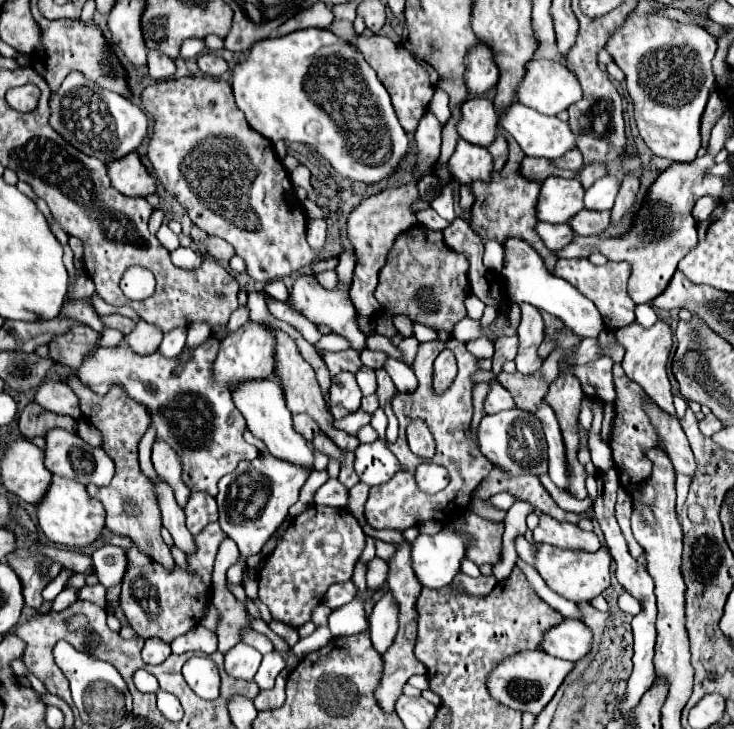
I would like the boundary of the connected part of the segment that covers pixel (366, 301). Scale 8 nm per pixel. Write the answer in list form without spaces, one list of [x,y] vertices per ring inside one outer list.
[[[405,183],[397,189],[385,189],[377,195],[371,195],[367,199],[363,199],[359,203],[359,207],[349,215],[347,219],[347,237],[351,241],[351,247],[355,251],[355,271],[353,271],[353,285],[351,285],[351,299],[355,303],[355,309],[361,315],[367,317],[379,317],[381,315],[381,307],[377,305],[377,299],[373,297],[373,291],[377,287],[377,277],[379,277],[379,269],[385,265],[389,247],[393,247],[393,239],[397,239],[397,235],[401,231],[407,231],[409,227],[413,227],[417,223],[415,213],[411,211],[411,205],[419,199],[417,195],[417,185]]]

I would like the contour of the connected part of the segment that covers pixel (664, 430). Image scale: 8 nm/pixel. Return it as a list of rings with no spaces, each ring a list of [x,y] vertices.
[[[645,399],[645,409],[649,411],[649,419],[653,419],[653,425],[657,427],[657,435],[661,435],[661,447],[671,457],[675,471],[693,477],[695,457],[693,457],[691,445],[689,445],[681,425],[679,425],[679,419],[665,415],[665,411],[659,411],[659,407],[655,407],[655,403],[651,399]]]

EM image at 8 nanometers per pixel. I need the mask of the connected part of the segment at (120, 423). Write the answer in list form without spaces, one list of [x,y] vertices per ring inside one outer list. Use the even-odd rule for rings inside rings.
[[[75,375],[67,377],[67,385],[79,397],[81,409],[89,409],[85,417],[91,425],[95,425],[103,433],[103,449],[115,461],[115,467],[117,467],[111,485],[107,487],[87,485],[89,495],[101,501],[107,511],[107,529],[115,535],[129,537],[153,561],[161,563],[165,569],[173,569],[175,561],[171,557],[169,547],[161,539],[161,511],[157,507],[157,499],[153,499],[153,483],[141,473],[139,461],[137,461],[137,445],[149,427],[149,413],[145,411],[143,405],[133,403],[121,391],[121,387],[113,387],[107,395],[99,397],[89,387],[85,387]]]

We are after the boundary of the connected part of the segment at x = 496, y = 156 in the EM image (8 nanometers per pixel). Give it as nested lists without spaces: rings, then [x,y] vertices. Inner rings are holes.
[[[499,135],[487,149],[489,149],[489,153],[493,155],[495,171],[501,171],[503,165],[505,165],[505,161],[507,161],[507,141],[505,141],[505,137]]]

